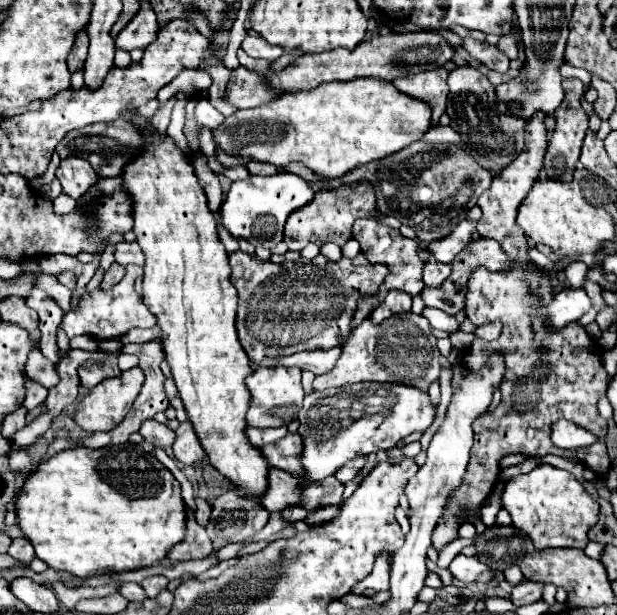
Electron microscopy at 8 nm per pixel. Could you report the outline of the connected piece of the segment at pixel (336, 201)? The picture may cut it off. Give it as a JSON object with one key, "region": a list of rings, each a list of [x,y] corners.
{"region":[[[359,182],[353,186],[341,186],[337,192],[335,190],[317,192],[315,200],[309,206],[295,210],[287,218],[283,240],[287,242],[289,250],[303,250],[307,242],[335,242],[335,244],[343,246],[351,238],[351,226],[357,218],[363,218],[363,216],[377,218],[379,216],[375,200],[377,200],[375,190],[369,182]]]}

